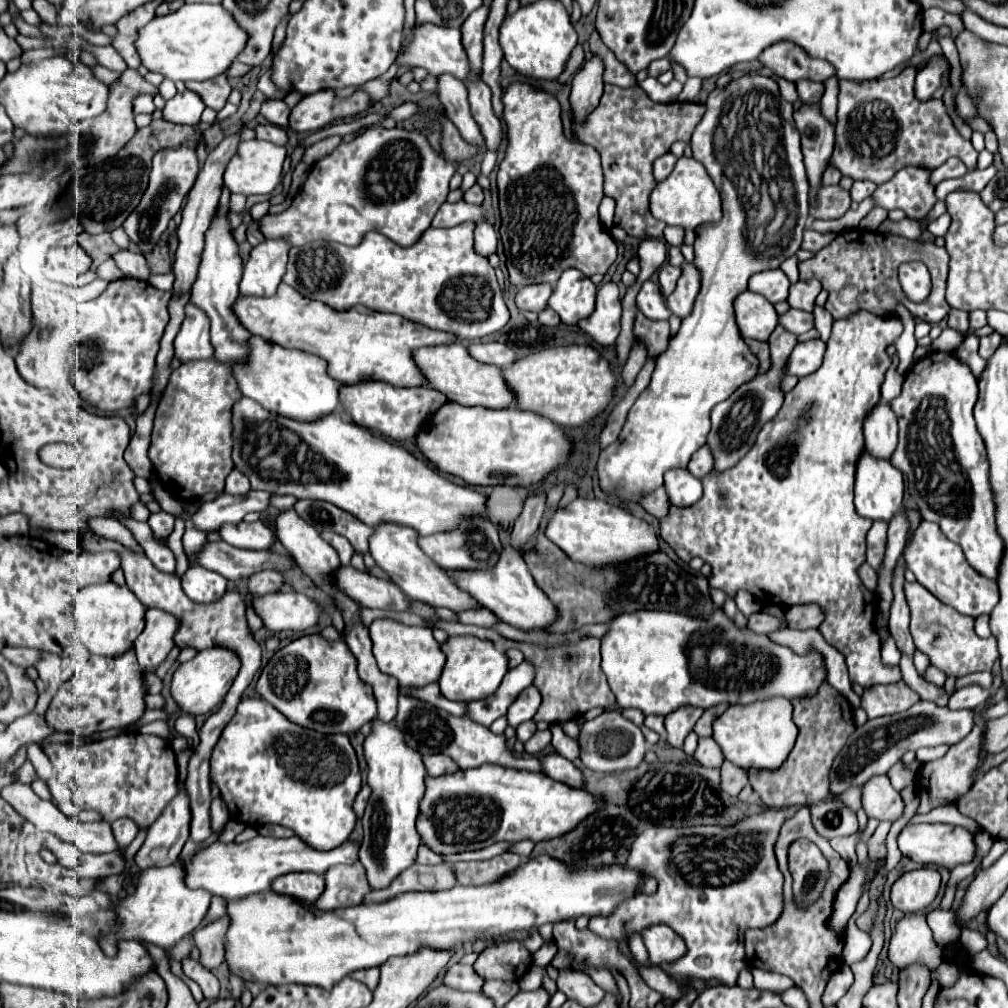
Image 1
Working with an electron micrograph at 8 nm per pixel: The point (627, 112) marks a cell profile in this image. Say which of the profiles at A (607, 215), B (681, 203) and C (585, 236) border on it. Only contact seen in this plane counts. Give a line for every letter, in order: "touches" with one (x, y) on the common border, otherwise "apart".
A: touches (614, 207)
B: touches (651, 211)
C: touches (600, 161)

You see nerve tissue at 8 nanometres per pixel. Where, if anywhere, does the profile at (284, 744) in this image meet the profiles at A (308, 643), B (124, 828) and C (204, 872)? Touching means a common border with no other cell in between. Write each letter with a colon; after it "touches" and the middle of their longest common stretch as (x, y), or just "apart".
A: touches (299, 724)
B: apart
C: touches (315, 848)

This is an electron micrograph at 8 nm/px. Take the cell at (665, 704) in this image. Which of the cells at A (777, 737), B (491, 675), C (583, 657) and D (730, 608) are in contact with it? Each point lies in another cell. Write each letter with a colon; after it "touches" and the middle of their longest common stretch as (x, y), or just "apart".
A: touches (760, 700)
B: apart
C: touches (606, 676)
D: touches (731, 619)

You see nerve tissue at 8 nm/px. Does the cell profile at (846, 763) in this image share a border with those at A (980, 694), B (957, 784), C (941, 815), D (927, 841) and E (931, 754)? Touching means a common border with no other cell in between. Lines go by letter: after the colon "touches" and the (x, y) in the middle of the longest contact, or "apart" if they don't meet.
A: touches (961, 709)
B: touches (964, 736)
C: apart
D: apart
E: touches (933, 746)

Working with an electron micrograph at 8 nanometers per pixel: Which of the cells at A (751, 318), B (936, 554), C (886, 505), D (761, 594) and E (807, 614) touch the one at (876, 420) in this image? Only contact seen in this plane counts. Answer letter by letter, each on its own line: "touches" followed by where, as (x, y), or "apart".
A: apart
B: apart
C: touches (875, 458)
D: touches (863, 423)
E: apart

